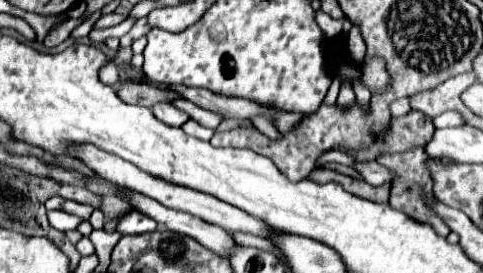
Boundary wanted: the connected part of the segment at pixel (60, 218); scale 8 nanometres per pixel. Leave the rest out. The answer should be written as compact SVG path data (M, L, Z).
M49 211L49 223L51 227L55 227L57 231L71 231L71 229L77 229L77 225L81 223L79 217L75 215L69 215L65 211Z

